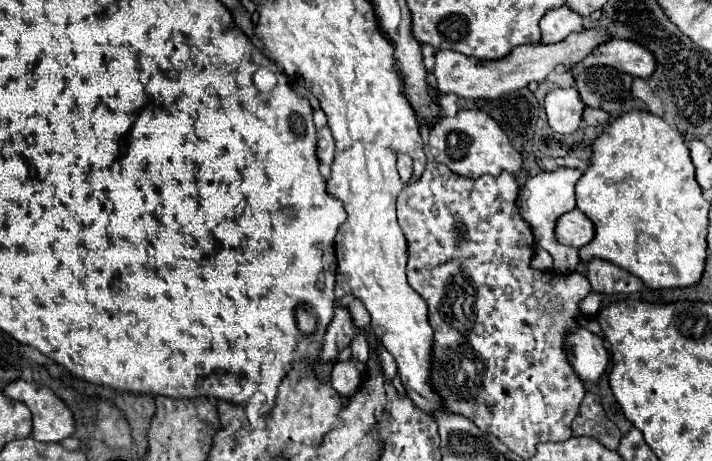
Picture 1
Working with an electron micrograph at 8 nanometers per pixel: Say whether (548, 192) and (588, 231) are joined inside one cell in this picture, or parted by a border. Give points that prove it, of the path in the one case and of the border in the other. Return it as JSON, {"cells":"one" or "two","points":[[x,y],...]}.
{"cells":"two","points":[[577,207],[559,217],[559,220],[556,222],[555,233],[557,239],[562,244],[579,249]]}

